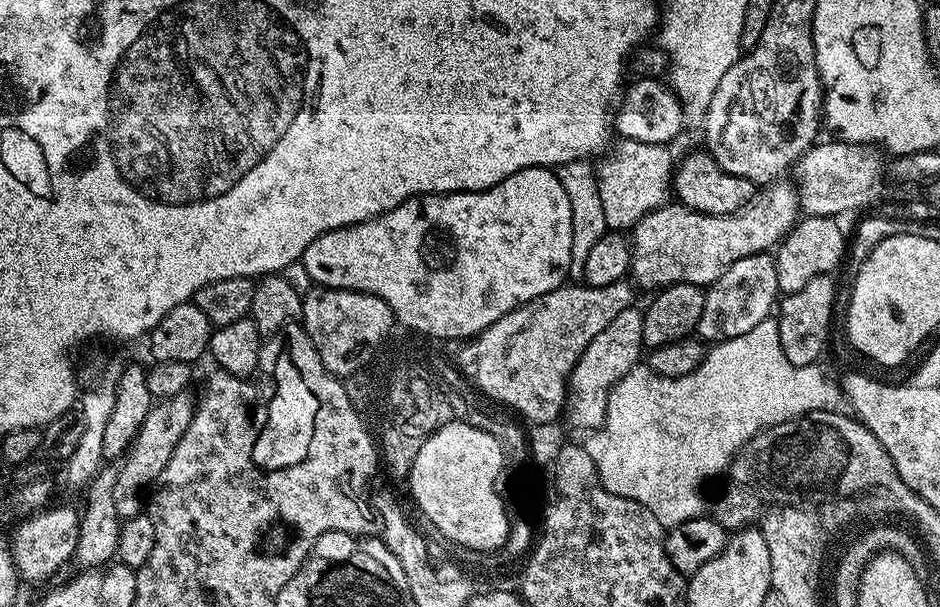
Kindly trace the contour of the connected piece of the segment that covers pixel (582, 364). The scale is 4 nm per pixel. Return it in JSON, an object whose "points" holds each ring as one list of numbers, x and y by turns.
{"points":[[633,306,622,310,590,346,578,358,572,375,568,378,568,394,566,397,566,420,576,428,595,430,601,428,606,418,606,406,612,393,612,388,632,368,637,367,640,351,645,351,646,345,642,338,642,322,644,313,639,307]]}

